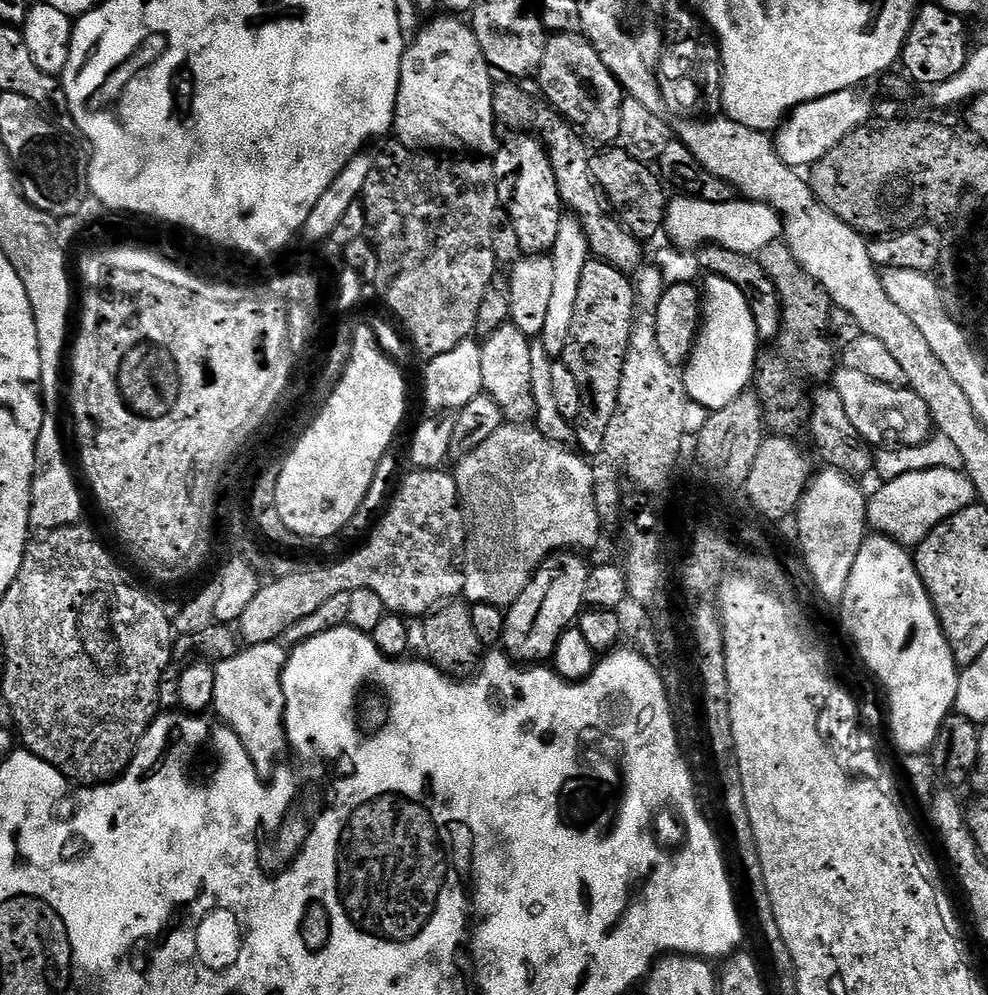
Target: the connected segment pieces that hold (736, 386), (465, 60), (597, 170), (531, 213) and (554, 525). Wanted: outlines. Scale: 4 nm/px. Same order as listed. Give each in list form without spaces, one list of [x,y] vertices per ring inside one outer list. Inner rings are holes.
[[[712,274],[707,279],[702,284],[702,323],[691,359],[683,365],[682,375],[689,401],[693,405],[701,404],[713,413],[734,402],[734,398],[742,395],[753,383],[762,334],[752,312],[752,301],[746,298],[746,294],[734,282],[721,276]]]
[[[452,14],[442,15],[433,17],[430,24],[425,23],[419,35],[404,49],[396,99],[395,139],[407,148],[427,150],[432,154],[495,153],[498,121],[494,114],[494,69],[486,54],[482,54],[471,23],[462,22],[461,17]]]
[[[608,146],[597,152],[600,153],[592,156],[592,173],[620,223],[641,242],[649,242],[659,232],[661,235],[670,203],[670,196],[660,185],[661,177],[649,165],[638,162],[638,158],[626,154],[618,146]]]
[[[528,134],[509,136],[512,137],[499,145],[494,156],[500,208],[508,213],[518,233],[521,253],[543,256],[551,253],[554,238],[558,238],[558,226],[566,214],[566,205],[560,198],[558,178],[544,141]]]
[[[505,422],[501,428],[494,430],[494,434],[490,434],[490,438],[486,438],[486,442],[482,442],[482,446],[478,446],[470,454],[459,457],[457,464],[460,465],[454,468],[456,485],[460,491],[460,507],[464,510],[464,522],[468,529],[468,537],[464,543],[464,591],[462,596],[465,601],[472,604],[489,604],[506,610],[516,601],[518,594],[522,594],[522,590],[526,590],[530,578],[540,569],[540,565],[554,553],[565,550],[585,550],[584,548],[594,547],[600,540],[602,521],[596,505],[596,483],[592,473],[592,464],[579,451],[571,452],[568,446],[545,434],[539,427],[528,427],[532,426],[527,423]]]

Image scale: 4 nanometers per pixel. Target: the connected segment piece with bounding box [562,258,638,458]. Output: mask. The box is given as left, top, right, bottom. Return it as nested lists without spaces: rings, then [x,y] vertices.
[[[599,258],[589,259],[586,270],[582,270],[578,306],[574,306],[574,326],[562,360],[570,366],[570,370],[574,370],[574,378],[578,378],[586,401],[574,424],[574,440],[580,443],[579,451],[592,458],[602,450],[606,430],[610,430],[610,418],[614,418],[614,410],[618,406],[618,390],[637,311],[633,281],[614,265]]]

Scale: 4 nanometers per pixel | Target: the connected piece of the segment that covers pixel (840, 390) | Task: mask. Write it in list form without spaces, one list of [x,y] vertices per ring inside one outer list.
[[[843,366],[837,367],[830,384],[838,398],[842,398],[842,406],[846,406],[851,424],[867,444],[909,448],[925,444],[933,435],[934,425],[926,402],[922,402],[922,398],[918,398],[910,387],[878,382],[870,378],[870,374],[862,374],[862,370],[850,370]]]

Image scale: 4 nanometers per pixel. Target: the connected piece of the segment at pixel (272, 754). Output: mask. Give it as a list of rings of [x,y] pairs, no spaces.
[[[273,642],[245,647],[237,651],[234,658],[226,658],[215,665],[212,708],[220,723],[238,734],[242,746],[246,746],[254,762],[256,771],[261,774],[271,773],[274,768],[272,760],[279,761],[284,748],[286,752],[289,747],[288,736],[284,733],[282,690],[282,674],[287,661],[285,645]]]

